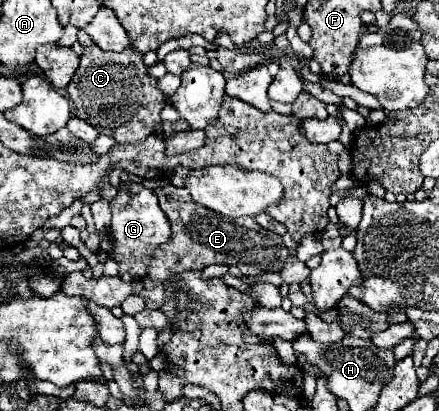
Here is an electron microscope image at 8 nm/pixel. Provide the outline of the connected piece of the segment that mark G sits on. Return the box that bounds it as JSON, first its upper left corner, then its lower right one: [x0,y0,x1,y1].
[109,183,171,279]

